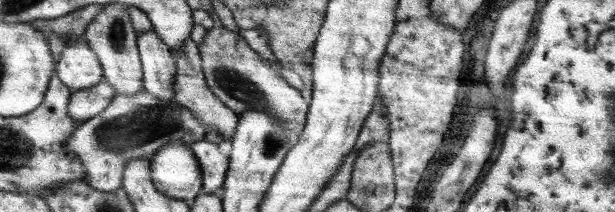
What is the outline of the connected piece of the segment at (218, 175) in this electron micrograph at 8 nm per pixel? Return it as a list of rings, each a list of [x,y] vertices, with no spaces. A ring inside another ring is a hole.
[[[195,141],[190,147],[202,170],[202,193],[220,193],[228,171],[229,157],[223,155],[216,144]]]

